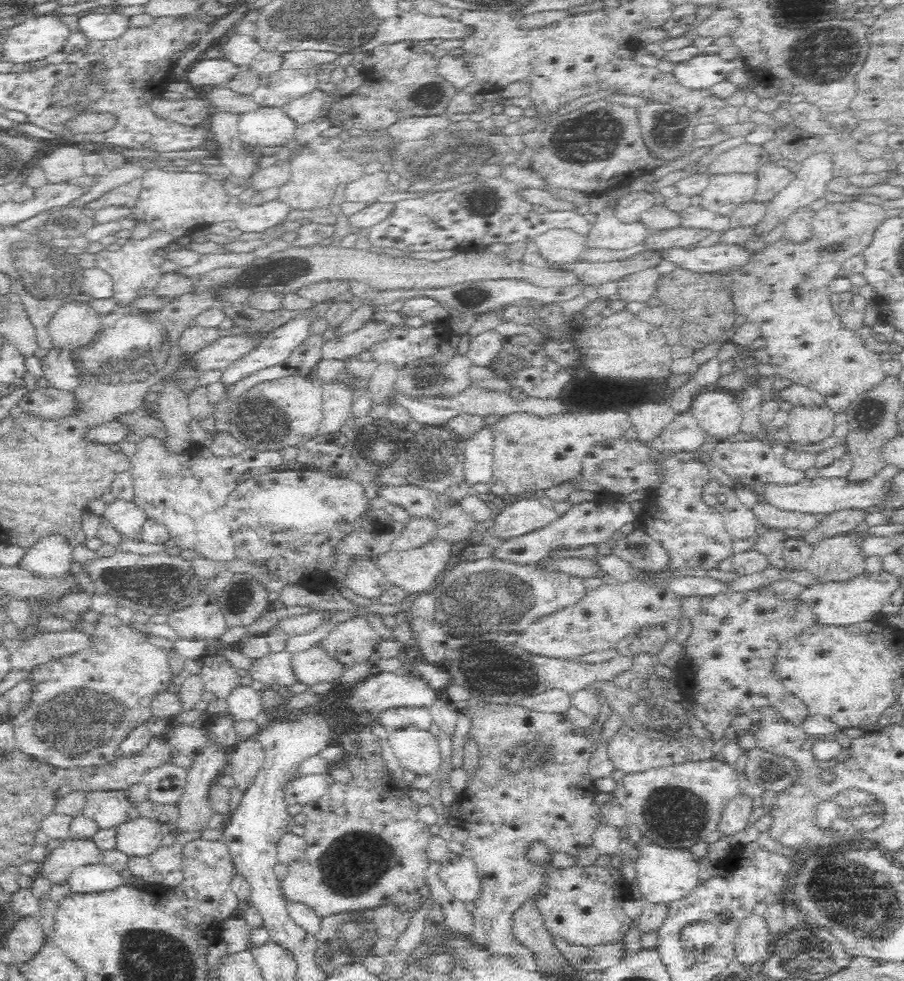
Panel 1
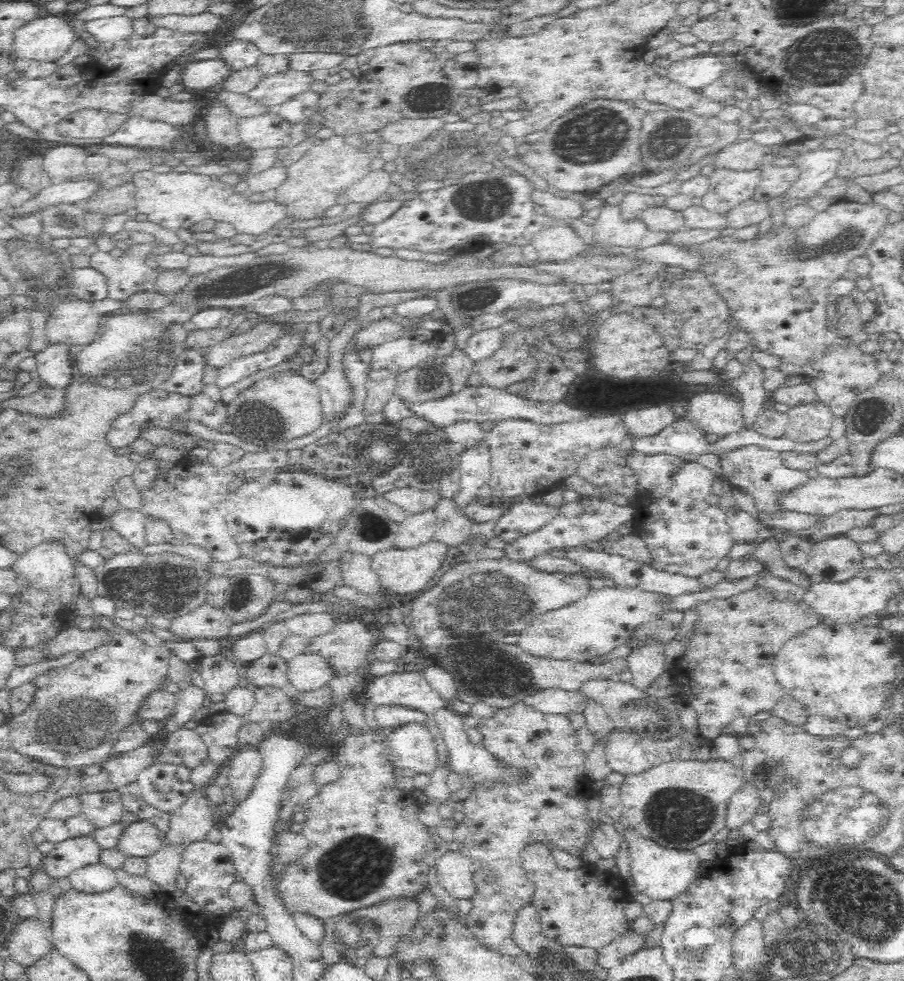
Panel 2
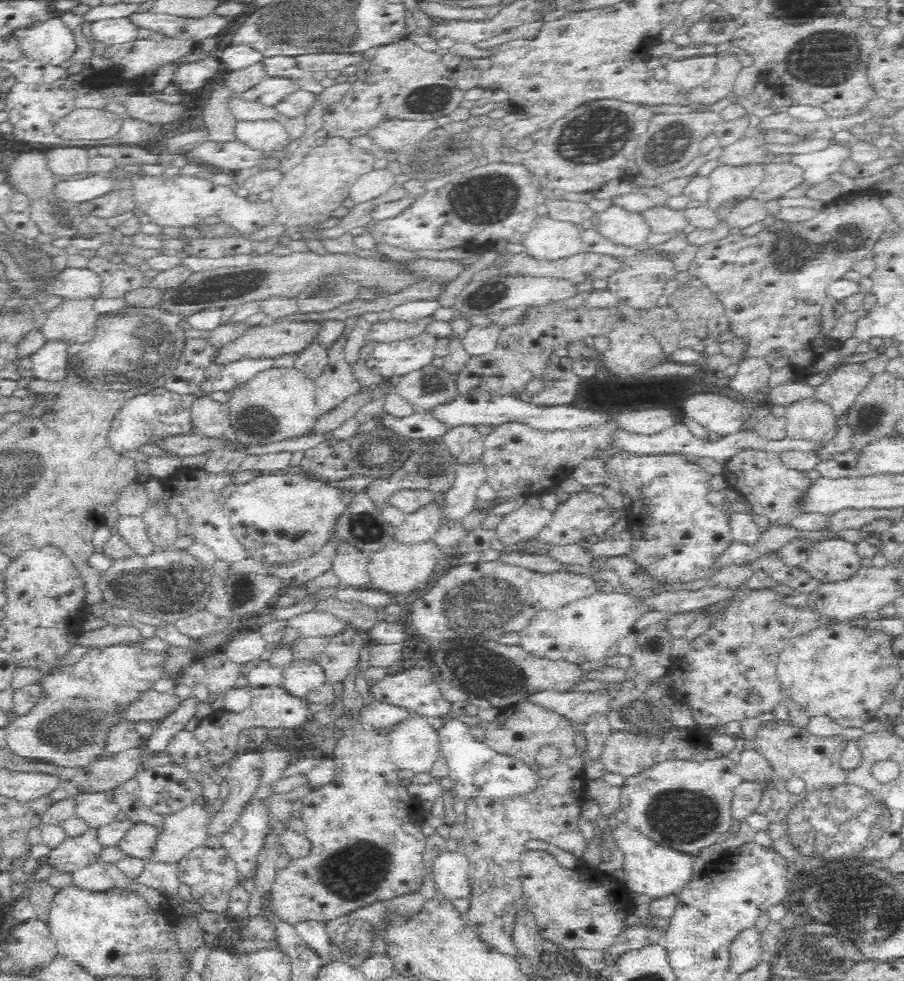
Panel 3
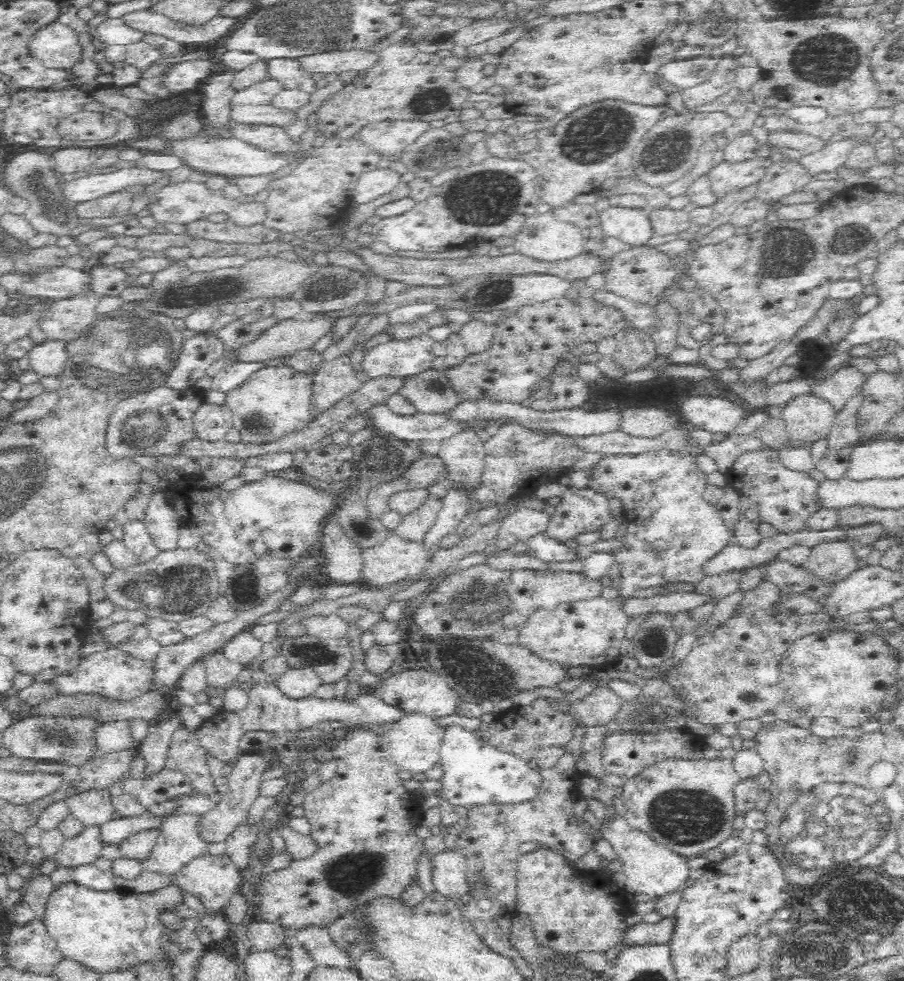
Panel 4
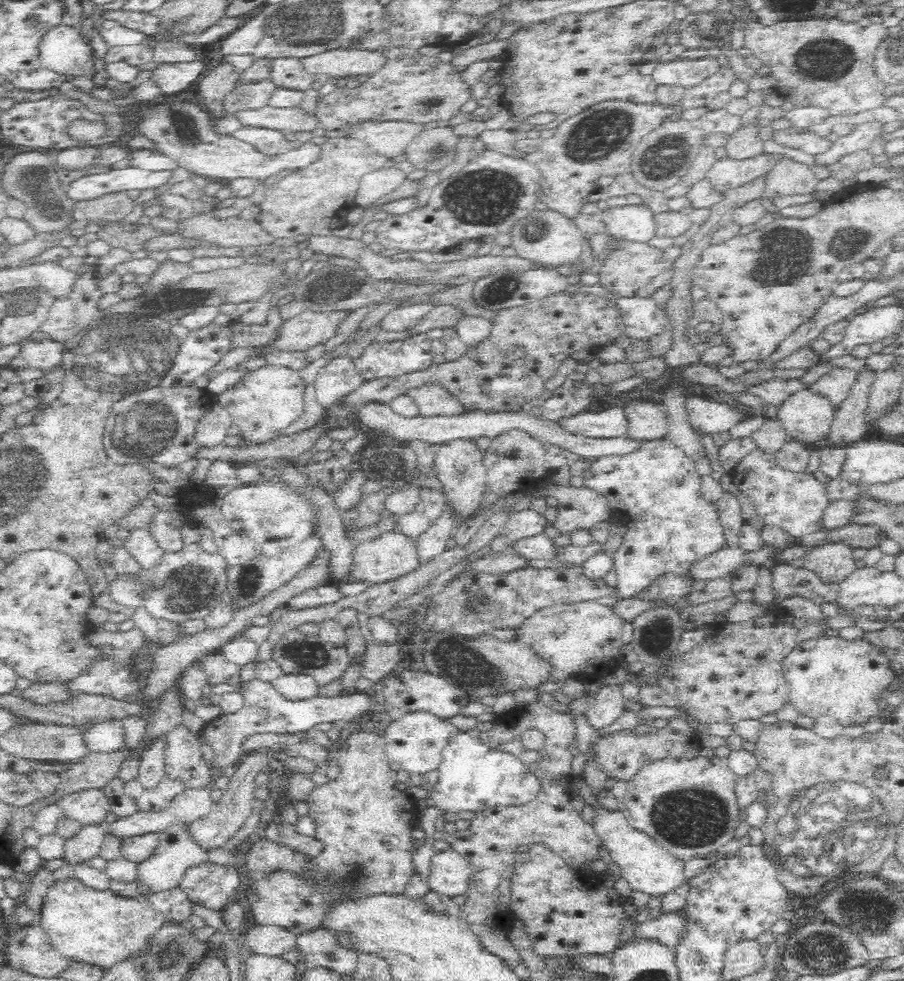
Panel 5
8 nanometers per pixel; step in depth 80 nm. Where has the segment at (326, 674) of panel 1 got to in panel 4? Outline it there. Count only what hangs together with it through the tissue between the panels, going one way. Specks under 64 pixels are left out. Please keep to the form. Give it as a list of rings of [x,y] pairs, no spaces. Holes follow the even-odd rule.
[[[311,667],[288,668],[280,675],[276,684],[278,688],[289,698],[300,699],[312,697],[315,690],[322,685],[320,675]]]

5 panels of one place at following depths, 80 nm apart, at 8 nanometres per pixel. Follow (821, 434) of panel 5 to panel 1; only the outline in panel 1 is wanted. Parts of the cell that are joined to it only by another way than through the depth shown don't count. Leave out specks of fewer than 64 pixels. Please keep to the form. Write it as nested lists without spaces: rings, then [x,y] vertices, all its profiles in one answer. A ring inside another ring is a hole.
[[[828,406],[794,407],[789,412],[786,428],[791,442],[798,446],[822,442],[834,434],[835,412]]]

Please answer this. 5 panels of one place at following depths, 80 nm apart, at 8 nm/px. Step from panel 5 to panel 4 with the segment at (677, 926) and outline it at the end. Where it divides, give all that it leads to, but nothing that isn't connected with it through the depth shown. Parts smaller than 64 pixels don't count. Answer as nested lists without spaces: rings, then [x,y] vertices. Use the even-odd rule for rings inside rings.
[[[671,918],[659,923],[635,923],[621,935],[622,949],[634,948],[645,944],[662,944],[668,942],[673,930]]]

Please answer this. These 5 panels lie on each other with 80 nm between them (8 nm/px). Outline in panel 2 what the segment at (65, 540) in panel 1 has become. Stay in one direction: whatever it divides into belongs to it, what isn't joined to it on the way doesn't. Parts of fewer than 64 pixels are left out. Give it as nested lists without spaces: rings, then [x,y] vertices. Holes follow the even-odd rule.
[[[54,536],[40,541],[34,548],[20,555],[13,564],[13,569],[26,580],[34,582],[32,588],[20,596],[12,596],[11,604],[19,608],[19,613],[11,618],[12,626],[4,631],[5,647],[16,651],[22,647],[36,647],[39,643],[48,641],[57,634],[53,622],[58,619],[60,612],[80,593],[76,563],[62,540]]]

